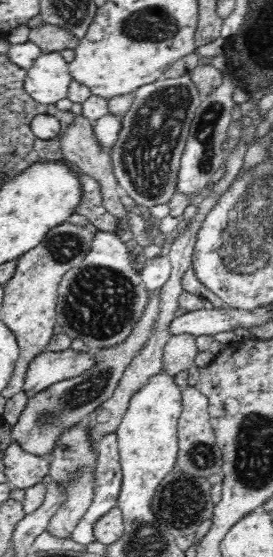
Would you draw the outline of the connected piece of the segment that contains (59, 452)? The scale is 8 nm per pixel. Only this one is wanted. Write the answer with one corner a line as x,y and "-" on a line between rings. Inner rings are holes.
86,421
67,427
55,441
55,446
51,453
47,454
48,474
54,482
62,484
66,490
66,499
58,508
58,511
51,517
47,531
50,535
59,538
71,536
78,520
85,514
94,499
93,482
95,482
95,468
98,454
93,449
93,443
89,439
89,429

